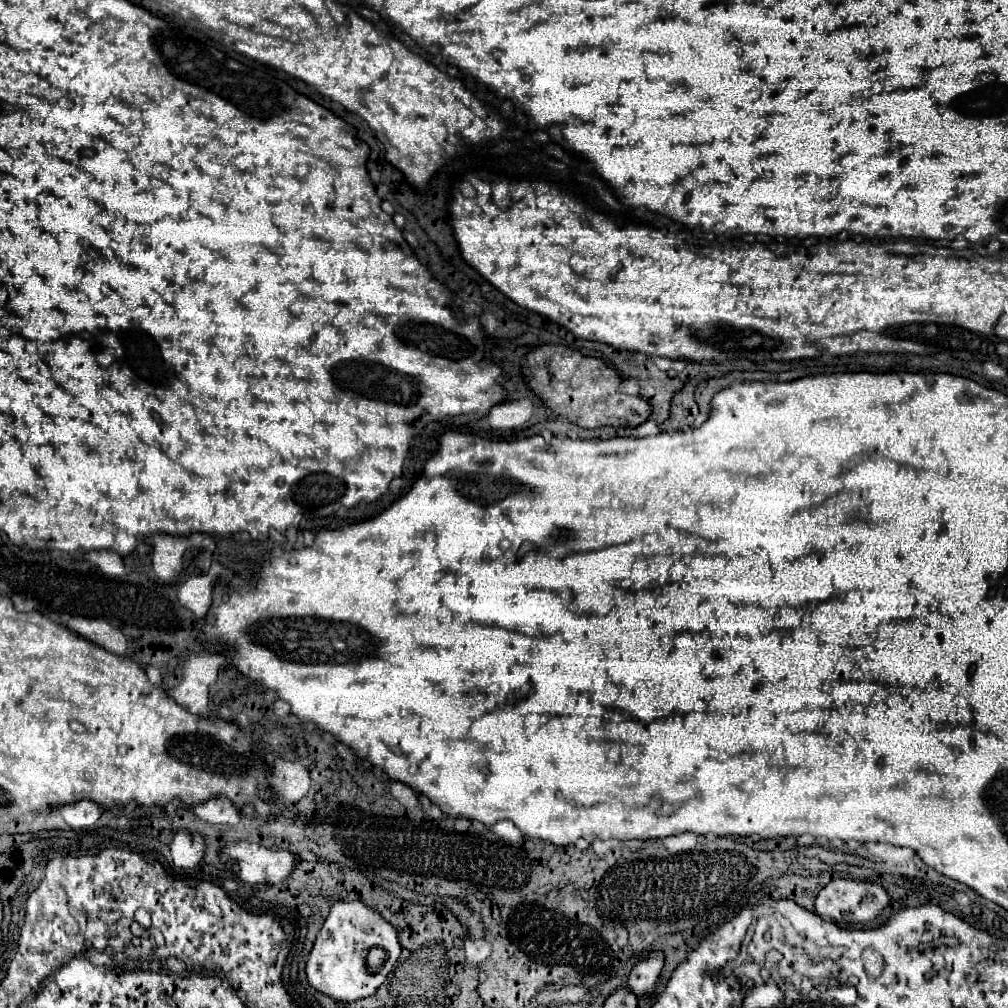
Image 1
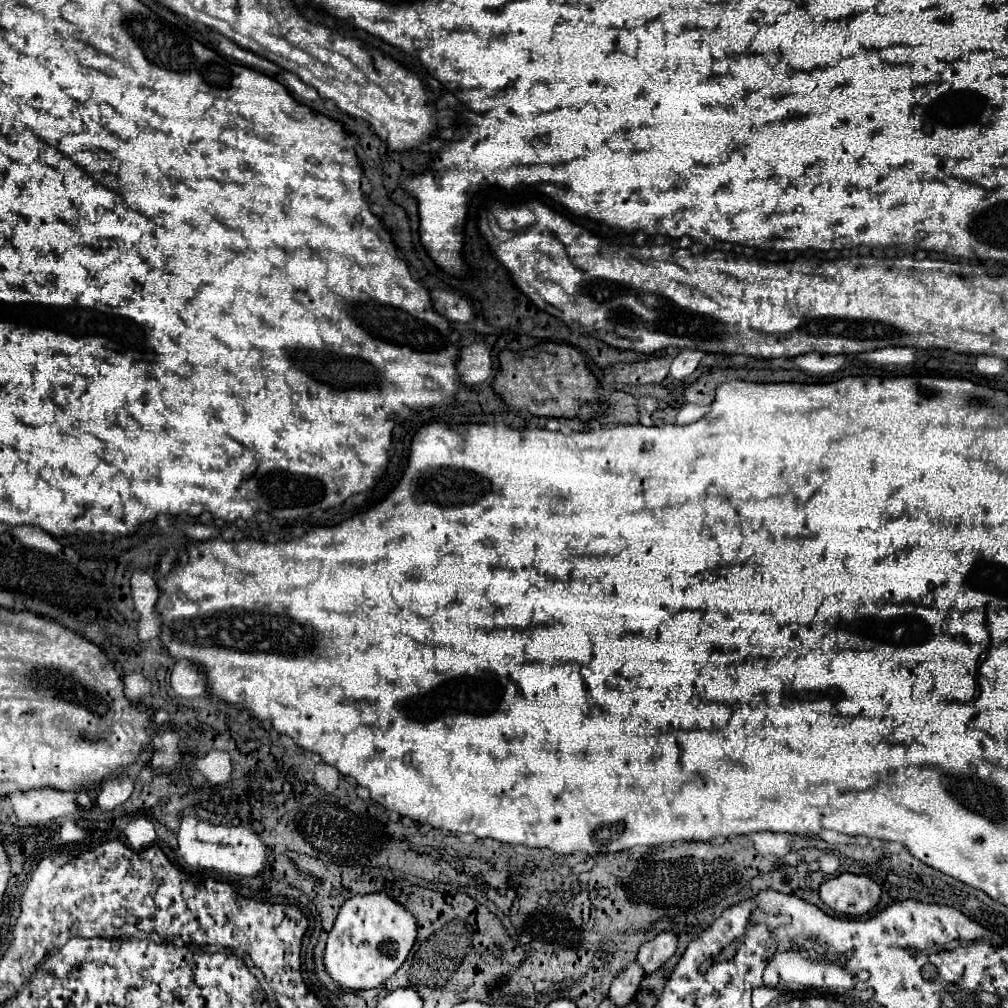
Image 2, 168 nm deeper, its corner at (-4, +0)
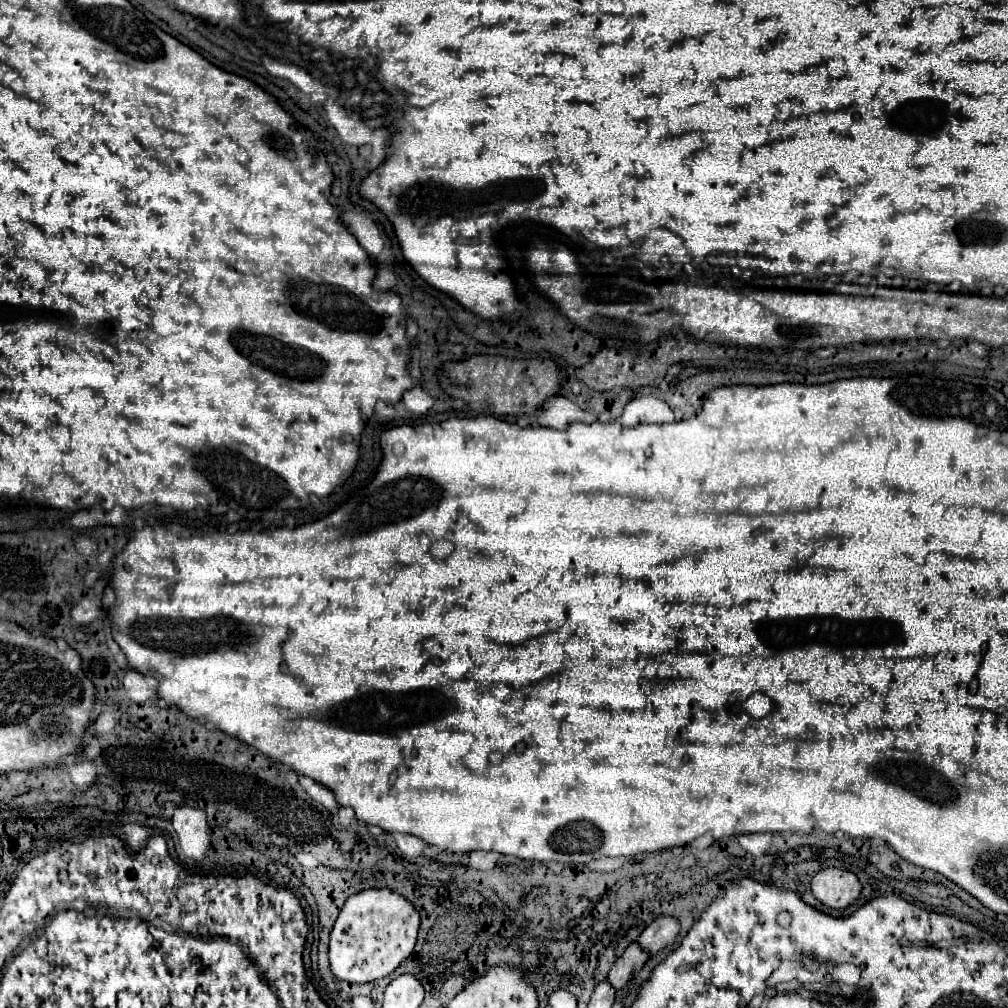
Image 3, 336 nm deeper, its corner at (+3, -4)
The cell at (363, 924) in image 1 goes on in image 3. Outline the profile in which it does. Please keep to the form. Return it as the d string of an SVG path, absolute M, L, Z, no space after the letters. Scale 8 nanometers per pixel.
M388 888L362 890L346 900L330 932L330 970L338 980L366 984L392 974L412 952L420 916L412 904Z

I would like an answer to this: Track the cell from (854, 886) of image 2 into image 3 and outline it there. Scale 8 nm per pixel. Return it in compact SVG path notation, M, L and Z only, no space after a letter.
M840 868L820 870L812 878L812 894L816 896L816 900L834 910L844 910L854 904L860 898L860 892L862 886L858 878L852 872Z

